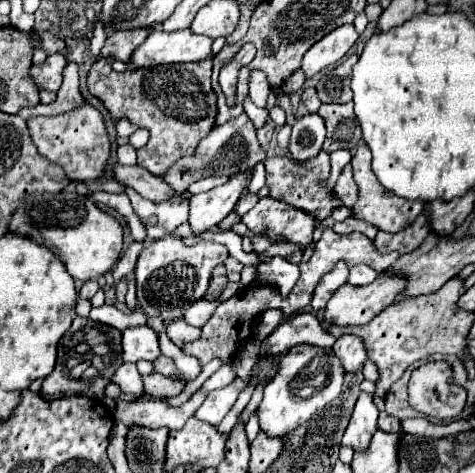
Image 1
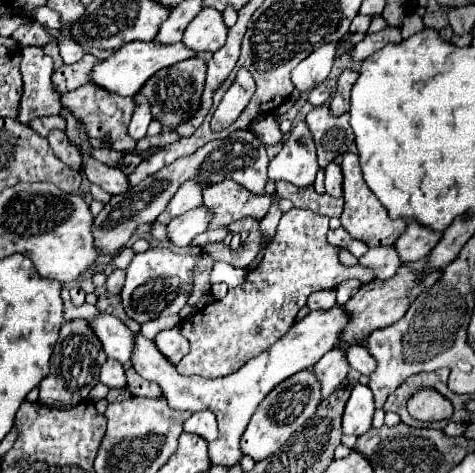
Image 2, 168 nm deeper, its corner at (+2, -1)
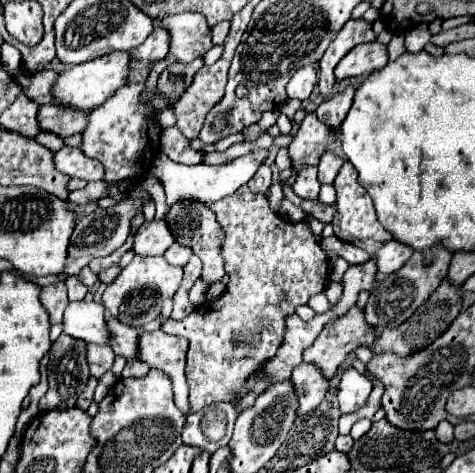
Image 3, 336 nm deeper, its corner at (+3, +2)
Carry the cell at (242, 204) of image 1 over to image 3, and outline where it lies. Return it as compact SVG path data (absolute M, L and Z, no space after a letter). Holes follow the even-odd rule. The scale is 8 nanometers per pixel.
M247 185L239 187L233 195L211 203L217 215L225 239L221 245L221 255L225 261L225 273L229 275L227 293L211 303L203 303L183 321L169 319L161 331L169 335L181 335L189 341L187 351L187 383L189 383L189 403L191 413L201 411L207 405L217 405L221 401L233 401L241 391L243 383L253 377L265 361L269 361L281 341L283 341L283 321L299 305L307 305L309 297L321 293L327 283L327 255L319 243L315 243L313 233L305 223L291 223L281 219L271 211L267 199L259 193L251 193Z

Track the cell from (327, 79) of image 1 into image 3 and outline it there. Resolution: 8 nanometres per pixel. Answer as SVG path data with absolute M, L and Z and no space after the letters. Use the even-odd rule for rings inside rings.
M347 87L345 91L341 91L339 95L335 95L333 99L321 103L315 107L315 115L321 123L325 123L327 127L339 127L345 119L345 115L349 113L349 107L353 103L353 93L355 89L353 87Z

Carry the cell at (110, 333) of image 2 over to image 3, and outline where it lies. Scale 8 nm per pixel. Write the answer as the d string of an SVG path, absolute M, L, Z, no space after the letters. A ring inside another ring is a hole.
M75 301L69 303L63 317L63 333L75 339L83 339L87 343L107 345L109 331L103 319L103 305Z

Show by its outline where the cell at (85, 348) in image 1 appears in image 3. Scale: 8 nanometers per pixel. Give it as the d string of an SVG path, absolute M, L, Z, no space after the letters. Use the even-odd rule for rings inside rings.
M65 333L51 345L51 359L47 365L49 391L39 401L39 411L69 409L75 397L89 379L89 365L85 361L85 341L67 337Z

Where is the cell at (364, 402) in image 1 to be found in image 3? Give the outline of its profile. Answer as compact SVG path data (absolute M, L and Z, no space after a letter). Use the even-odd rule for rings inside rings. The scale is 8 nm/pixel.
M353 367L345 369L341 375L339 391L337 391L341 413L353 413L361 405L365 405L367 397L371 395L371 389L373 389L373 383L367 375L361 375Z

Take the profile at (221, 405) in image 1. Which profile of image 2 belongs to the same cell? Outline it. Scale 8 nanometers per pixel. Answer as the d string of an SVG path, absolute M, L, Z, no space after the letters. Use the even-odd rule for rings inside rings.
M198 412L198 414L192 414L186 422L184 422L184 430L186 432L192 432L192 434L198 434L198 436L204 436L208 440L212 440L212 436L216 436L216 420L212 416L212 412Z

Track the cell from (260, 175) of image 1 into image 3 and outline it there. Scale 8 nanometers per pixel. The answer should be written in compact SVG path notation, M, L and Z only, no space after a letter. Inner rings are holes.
M305 167L303 171L299 171L295 175L295 183L293 183L295 195L299 195L301 199L317 201L319 199L319 181L317 181L317 175L317 167Z

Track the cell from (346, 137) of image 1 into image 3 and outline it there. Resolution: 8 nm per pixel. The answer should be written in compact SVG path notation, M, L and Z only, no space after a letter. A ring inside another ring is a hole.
M307 113L307 117L303 119L299 131L295 133L295 137L289 145L291 167L295 171L299 171L303 167L317 165L319 157L329 149L331 143L333 143L331 129L327 125L323 125L315 117L315 113Z

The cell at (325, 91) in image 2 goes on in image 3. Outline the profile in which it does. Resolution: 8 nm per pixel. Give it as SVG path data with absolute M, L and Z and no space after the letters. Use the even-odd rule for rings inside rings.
M357 19L357 21L347 21L345 27L341 29L341 33L331 41L329 49L325 51L323 59L319 61L319 89L321 93L329 93L333 83L335 83L335 75L333 69L337 65L337 61L341 61L355 45L359 43L371 43L375 41L375 33L371 29L371 23Z

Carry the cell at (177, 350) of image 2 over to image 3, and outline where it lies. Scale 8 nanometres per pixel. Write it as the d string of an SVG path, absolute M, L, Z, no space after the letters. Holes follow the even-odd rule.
M139 331L139 359L149 367L161 369L173 381L175 405L183 415L189 415L189 389L185 379L187 341L177 335L157 331Z

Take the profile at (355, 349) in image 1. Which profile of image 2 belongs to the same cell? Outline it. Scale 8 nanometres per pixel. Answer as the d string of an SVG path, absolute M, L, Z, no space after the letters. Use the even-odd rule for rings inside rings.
M332 348L320 358L320 362L314 364L314 372L322 382L322 400L342 384L342 380L348 376L348 370L350 364L346 360L346 352L340 352L340 348Z

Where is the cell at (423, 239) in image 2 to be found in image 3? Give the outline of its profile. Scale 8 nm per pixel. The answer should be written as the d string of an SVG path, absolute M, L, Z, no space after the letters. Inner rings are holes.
M389 241L373 255L373 261L377 265L379 273L395 273L405 265L405 261L411 257L411 249L407 245L401 245L399 241Z

